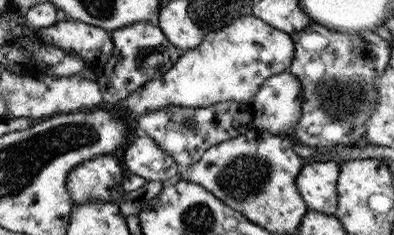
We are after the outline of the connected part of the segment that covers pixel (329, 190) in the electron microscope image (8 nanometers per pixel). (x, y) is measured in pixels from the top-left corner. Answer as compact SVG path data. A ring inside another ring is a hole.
M333 161L311 163L301 167L295 182L308 211L325 215L333 215L336 212L336 180L339 168L339 163Z

